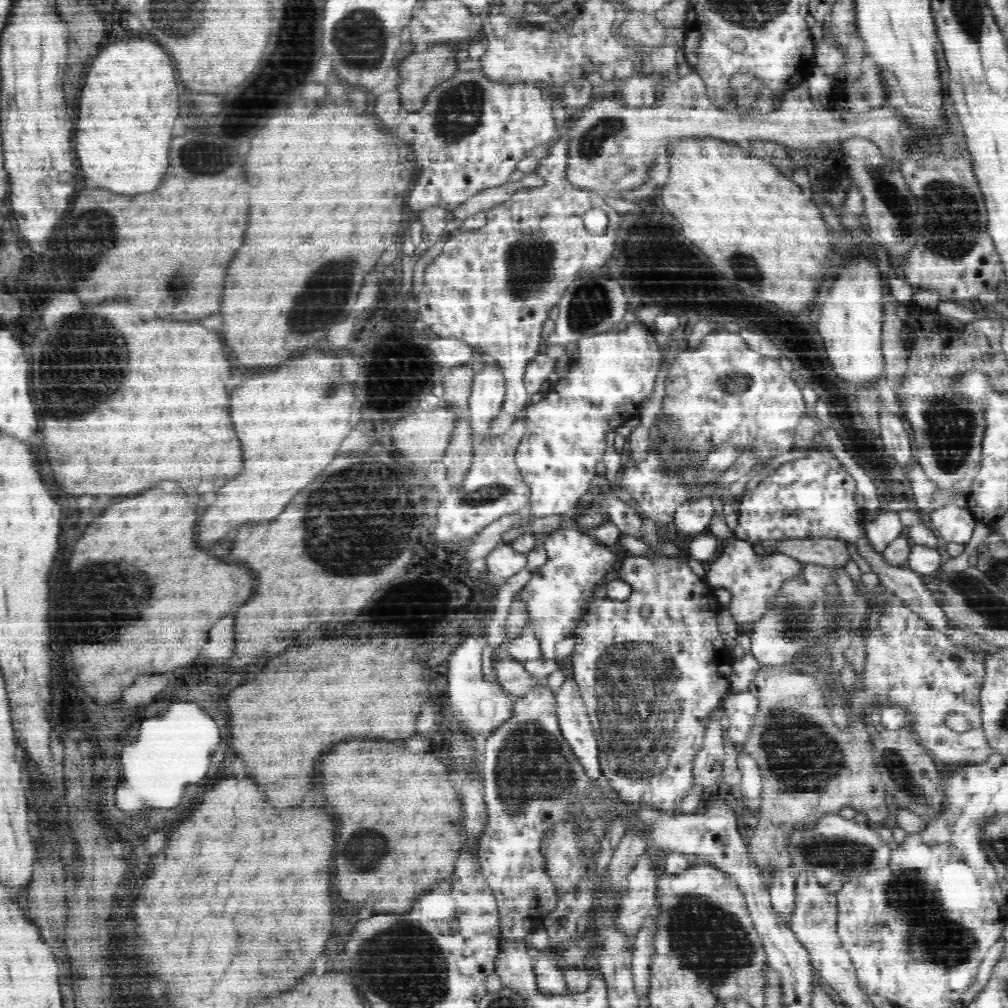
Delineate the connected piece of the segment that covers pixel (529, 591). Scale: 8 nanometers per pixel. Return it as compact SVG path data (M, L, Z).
M557 527L538 536L539 545L548 553L548 560L532 573L532 578L514 600L524 603L528 629L540 639L544 649L542 658L555 661L554 646L560 640L576 638L576 630L583 625L607 580L614 577L623 554L614 552L614 546L603 544L594 531L583 533Z

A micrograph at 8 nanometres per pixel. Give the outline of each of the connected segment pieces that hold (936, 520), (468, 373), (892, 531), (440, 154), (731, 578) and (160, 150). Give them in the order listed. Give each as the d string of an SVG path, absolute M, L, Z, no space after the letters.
M954 504L940 505L930 511L930 528L938 530L940 536L948 543L967 545L978 520L967 506Z
M462 364L454 366L448 376L444 376L444 390L446 390L446 402L458 404L462 410L468 408L468 396L474 384L476 374L472 366Z
M880 509L880 512L878 511L878 514L876 514L876 518L867 522L868 537L872 545L881 552L904 530L906 529L904 524L902 524L902 518L900 518L900 511L898 509Z
M462 70L454 77L441 82L428 94L420 110L407 112L394 129L404 143L416 151L420 163L419 180L408 198L410 210L442 208L449 214L468 202L478 192L512 182L512 174L520 160L527 157L537 146L546 145L556 138L552 117L552 98L543 85L536 83L505 83L490 79L482 70Z
M731 540L722 550L720 557L709 563L705 577L714 589L723 588L732 593L732 599L725 607L731 612L734 620L744 627L743 632L748 632L749 626L761 617L768 598L772 598L774 592L780 588L780 584L784 582L783 578L796 574L800 565L800 562L782 553L760 561L753 546L754 544L746 540Z
M150 38L116 40L102 50L80 94L76 152L82 172L98 186L122 194L148 192L160 186L168 168L168 150L180 110L176 66L162 44Z

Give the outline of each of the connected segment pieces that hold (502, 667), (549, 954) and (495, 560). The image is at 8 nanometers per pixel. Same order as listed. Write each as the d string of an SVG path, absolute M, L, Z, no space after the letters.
M510 659L498 661L495 664L498 673L498 682L514 697L523 697L534 688L547 686L547 677L538 677L526 669L524 662Z
M554 950L542 952L534 961L536 985L542 996L566 997L571 995L566 975L555 965Z
M501 542L488 554L486 561L490 573L508 578L526 568L527 554L517 552L510 543Z

